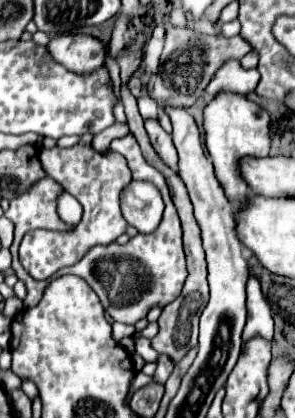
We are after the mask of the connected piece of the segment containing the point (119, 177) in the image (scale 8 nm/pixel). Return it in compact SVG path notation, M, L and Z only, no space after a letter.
M76 144L72 148L60 148L54 146L50 150L40 150L40 162L46 168L48 176L60 182L66 192L70 192L78 202L84 206L82 222L74 230L56 232L56 230L34 230L32 234L26 234L20 244L20 262L24 270L34 280L48 280L52 278L60 268L72 266L86 252L98 244L110 244L116 242L118 236L122 236L128 228L122 208L120 208L120 196L122 188L132 182L132 172L126 164L126 158L122 154L116 154L112 150L100 154L92 146Z

